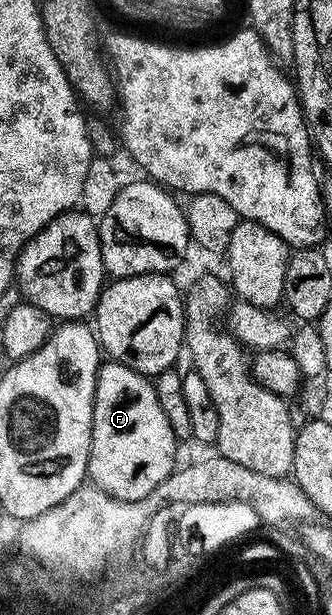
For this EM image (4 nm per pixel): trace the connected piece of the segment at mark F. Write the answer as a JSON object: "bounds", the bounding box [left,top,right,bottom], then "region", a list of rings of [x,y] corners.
{"bounds":[87,361,177,500],"region":[[[104,361],[95,377],[91,451],[87,461],[90,485],[117,500],[141,500],[176,471],[175,445],[177,439],[157,400],[154,381],[125,364]]]}

